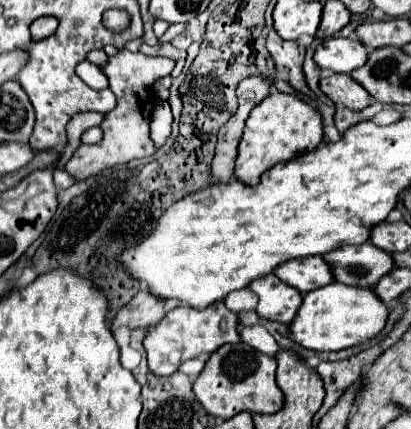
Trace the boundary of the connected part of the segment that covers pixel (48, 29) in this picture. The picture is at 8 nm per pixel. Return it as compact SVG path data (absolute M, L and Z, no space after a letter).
M42 16L42 18L36 18L30 25L30 32L34 40L42 40L42 38L48 38L56 32L58 28L58 20L52 18L52 16Z

